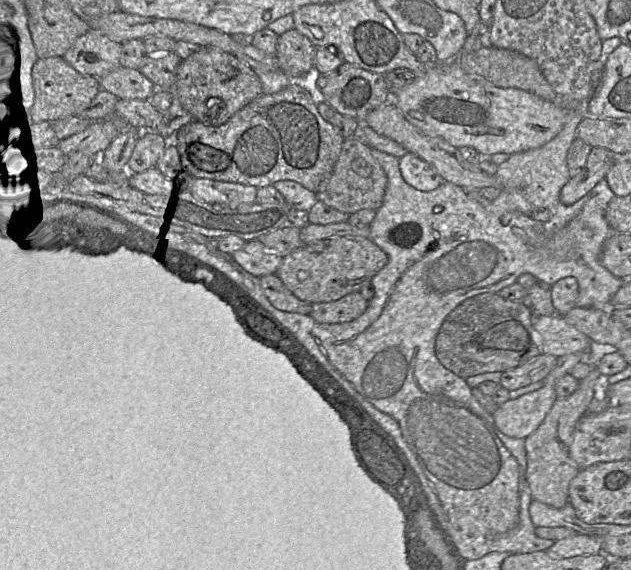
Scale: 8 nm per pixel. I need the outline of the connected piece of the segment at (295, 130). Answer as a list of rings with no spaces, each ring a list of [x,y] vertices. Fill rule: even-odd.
[[[311,80],[291,81],[276,93],[261,94],[219,127],[210,128],[196,121],[181,127],[167,145],[176,148],[181,180],[193,178],[238,183],[257,189],[273,186],[279,181],[293,181],[311,192],[319,193],[333,173],[345,139],[337,127],[322,118],[317,103]]]

